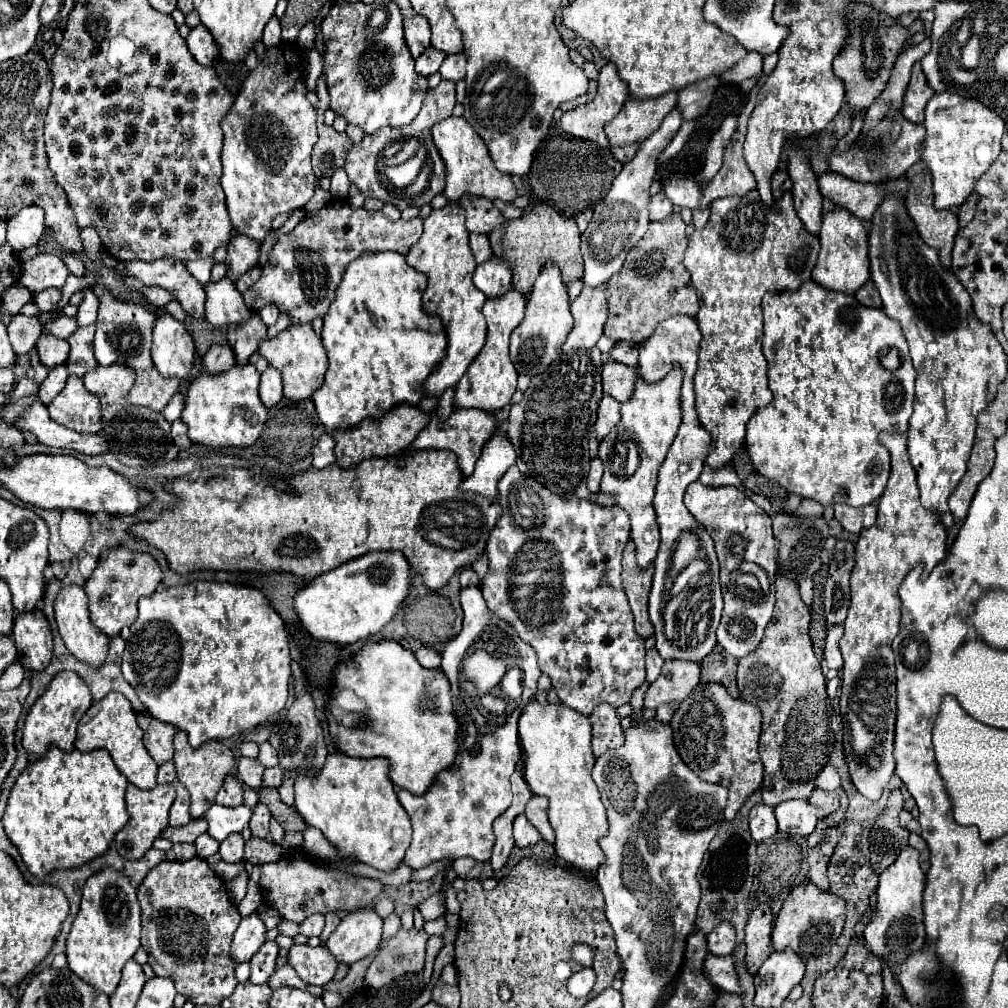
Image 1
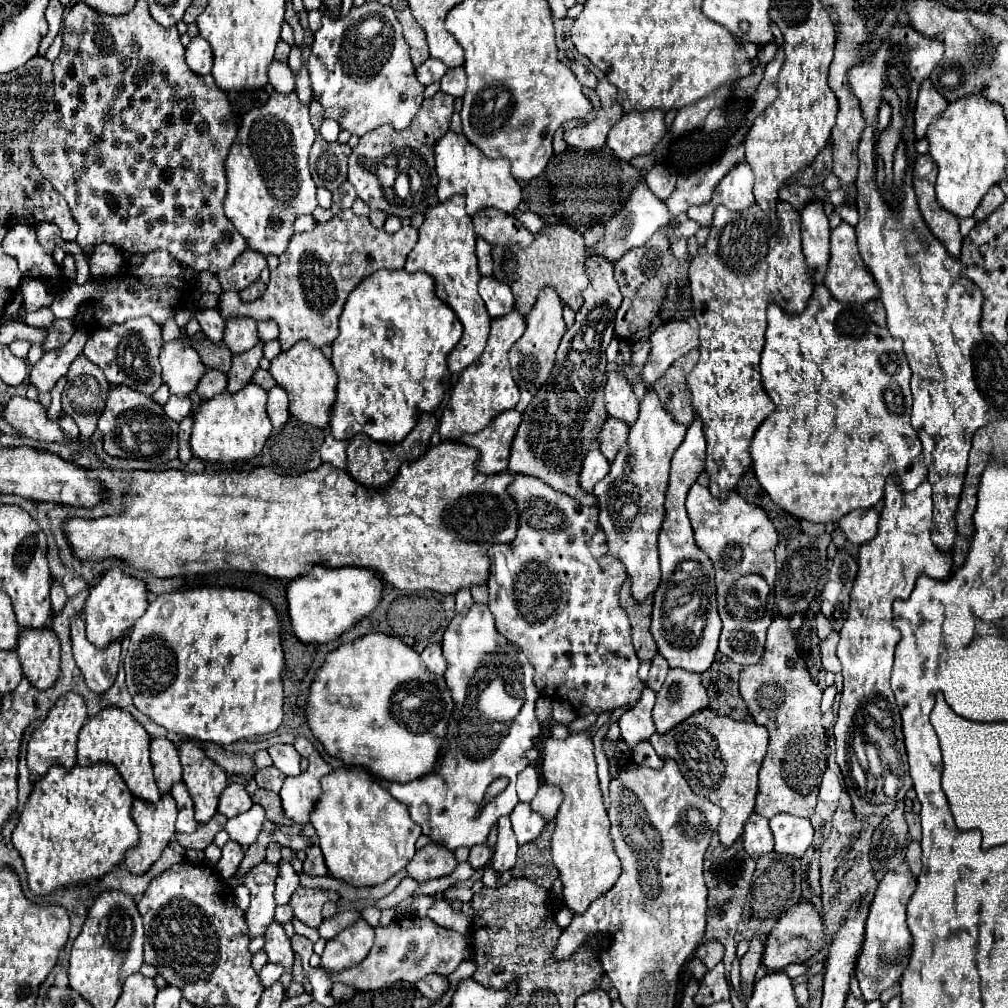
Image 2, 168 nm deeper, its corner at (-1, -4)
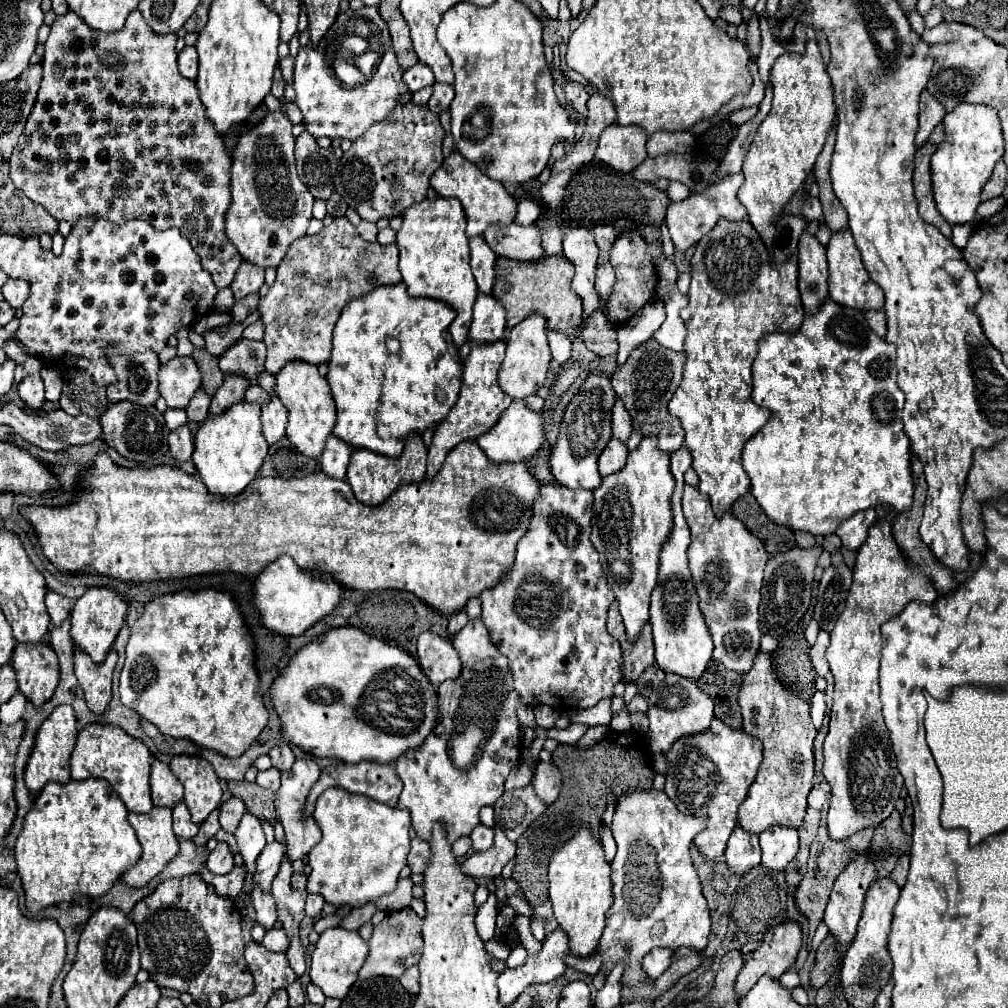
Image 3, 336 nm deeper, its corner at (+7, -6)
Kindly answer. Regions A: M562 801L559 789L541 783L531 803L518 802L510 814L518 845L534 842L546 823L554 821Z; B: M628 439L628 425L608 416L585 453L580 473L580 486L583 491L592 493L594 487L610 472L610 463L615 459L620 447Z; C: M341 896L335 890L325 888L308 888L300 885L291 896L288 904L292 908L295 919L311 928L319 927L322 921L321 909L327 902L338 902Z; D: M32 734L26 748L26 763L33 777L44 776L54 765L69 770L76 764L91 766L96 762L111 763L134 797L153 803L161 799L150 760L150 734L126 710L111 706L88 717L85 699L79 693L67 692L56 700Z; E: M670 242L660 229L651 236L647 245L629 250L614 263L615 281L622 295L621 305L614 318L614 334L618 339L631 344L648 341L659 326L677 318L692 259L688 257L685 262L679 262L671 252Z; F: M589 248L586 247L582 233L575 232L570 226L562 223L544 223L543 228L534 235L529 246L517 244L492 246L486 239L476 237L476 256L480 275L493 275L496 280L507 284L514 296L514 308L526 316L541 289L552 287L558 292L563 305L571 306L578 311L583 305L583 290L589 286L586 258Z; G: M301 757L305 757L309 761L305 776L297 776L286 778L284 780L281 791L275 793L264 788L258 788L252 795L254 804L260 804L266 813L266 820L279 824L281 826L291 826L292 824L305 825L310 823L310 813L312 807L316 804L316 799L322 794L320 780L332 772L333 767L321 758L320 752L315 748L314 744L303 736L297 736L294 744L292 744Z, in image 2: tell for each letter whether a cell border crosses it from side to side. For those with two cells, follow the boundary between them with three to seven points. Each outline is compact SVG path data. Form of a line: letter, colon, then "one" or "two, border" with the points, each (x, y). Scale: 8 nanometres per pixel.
A: two, border (530, 803), (530, 807), (546, 822)
B: two, border (596, 437), (598, 450), (609, 463)
C: one
D: two, border (88, 717), (80, 727), (77, 735), (75, 744), (76, 763)
E: one
F: two, border (492, 246), (492, 260), (492, 274)
G: two, border (278, 792), (283, 812), (293, 823)

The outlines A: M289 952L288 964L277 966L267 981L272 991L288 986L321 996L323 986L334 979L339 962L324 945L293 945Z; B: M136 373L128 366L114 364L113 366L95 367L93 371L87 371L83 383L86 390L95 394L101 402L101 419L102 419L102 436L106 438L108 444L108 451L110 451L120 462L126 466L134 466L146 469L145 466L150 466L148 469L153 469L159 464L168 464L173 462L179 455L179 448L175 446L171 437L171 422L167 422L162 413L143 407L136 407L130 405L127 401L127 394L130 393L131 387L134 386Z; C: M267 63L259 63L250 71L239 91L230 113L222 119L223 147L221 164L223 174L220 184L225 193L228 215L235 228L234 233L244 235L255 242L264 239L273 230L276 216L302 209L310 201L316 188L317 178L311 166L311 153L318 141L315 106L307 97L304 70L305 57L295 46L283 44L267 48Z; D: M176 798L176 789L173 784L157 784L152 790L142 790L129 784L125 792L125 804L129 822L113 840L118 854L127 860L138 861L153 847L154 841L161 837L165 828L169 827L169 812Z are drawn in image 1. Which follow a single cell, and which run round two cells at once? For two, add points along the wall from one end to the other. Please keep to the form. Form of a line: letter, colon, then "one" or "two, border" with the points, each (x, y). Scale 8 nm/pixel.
A: two, border (288, 962), (303, 981), (322, 987)
B: one
C: one
D: one

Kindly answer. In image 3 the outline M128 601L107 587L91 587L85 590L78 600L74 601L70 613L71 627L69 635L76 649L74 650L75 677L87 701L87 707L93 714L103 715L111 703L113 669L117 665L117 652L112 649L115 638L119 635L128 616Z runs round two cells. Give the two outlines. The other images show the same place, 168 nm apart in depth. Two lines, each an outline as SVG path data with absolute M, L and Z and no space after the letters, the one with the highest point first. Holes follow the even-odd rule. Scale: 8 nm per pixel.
M107 587L87 588L85 594L74 601L70 613L69 635L71 635L71 640L76 649L81 649L85 654L88 654L95 664L104 662L107 653L114 646L115 638L125 624L125 619L128 616L128 603L125 596L119 595L118 592Z
M81 649L74 650L75 677L83 689L87 707L93 714L103 715L109 709L112 699L111 680L117 660L115 649L107 653L101 664L95 664Z

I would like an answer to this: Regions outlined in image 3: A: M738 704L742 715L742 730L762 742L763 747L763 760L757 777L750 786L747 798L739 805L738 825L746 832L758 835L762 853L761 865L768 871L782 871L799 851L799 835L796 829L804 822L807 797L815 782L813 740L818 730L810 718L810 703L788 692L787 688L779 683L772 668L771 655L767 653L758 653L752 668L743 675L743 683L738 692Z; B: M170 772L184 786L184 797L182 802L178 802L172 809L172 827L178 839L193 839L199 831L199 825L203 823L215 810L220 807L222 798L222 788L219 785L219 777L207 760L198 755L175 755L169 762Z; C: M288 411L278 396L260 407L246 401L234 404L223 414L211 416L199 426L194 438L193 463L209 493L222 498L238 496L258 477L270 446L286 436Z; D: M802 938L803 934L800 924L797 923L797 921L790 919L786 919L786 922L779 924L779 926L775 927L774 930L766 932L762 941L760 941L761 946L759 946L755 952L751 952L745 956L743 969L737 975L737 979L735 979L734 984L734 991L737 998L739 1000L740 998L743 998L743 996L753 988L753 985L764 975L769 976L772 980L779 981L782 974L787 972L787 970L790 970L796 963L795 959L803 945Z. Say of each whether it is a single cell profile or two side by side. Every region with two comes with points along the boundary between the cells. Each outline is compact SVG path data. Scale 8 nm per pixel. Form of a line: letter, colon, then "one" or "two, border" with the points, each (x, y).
A: two, border (795, 829), (777, 824), (770, 825), (757, 834)
B: two, border (183, 801), (188, 809), (190, 818), (198, 825)
C: two, border (261, 407), (259, 414), (260, 422), (268, 447)
D: one

